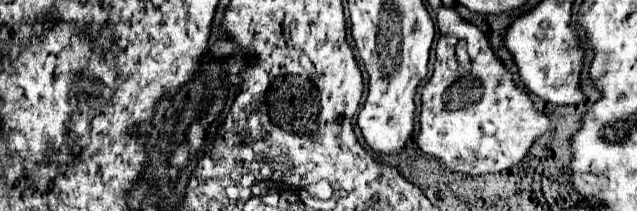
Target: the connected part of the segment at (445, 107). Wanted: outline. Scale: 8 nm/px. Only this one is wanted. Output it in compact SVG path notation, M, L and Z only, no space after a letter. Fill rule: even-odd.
M441 18L439 32L435 72L421 94L423 106L419 114L421 132L417 146L421 152L443 160L453 172L465 176L481 176L515 166L529 152L533 140L549 128L547 116L537 112L529 96L515 86L511 74L491 52L487 36L477 32L473 24ZM469 32L475 32L477 46L467 46L471 58L467 70L457 66L455 44L467 38Z

